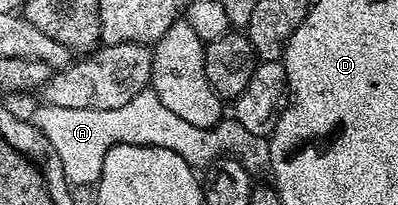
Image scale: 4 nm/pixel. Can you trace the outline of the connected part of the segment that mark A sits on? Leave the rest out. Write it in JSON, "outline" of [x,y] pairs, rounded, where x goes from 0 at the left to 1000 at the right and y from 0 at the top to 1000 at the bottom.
{"outline":[[[364,439],[342,459],[327,498],[291,532],[181,532],[113,498],[80,561],[80,595],[131,693],[131,732],[161,810],[161,849],[178,902],[244,902],[261,751],[284,702],[349,702],[352,712],[402,712],[432,732],[462,771],[490,829],[515,829],[560,761],[585,761],[606,780],[608,805],[633,849],[668,839],[678,815],[678,693],[671,668],[641,668],[621,620],[590,576],[560,576],[528,624],[482,615],[432,556],[389,449]]]}

